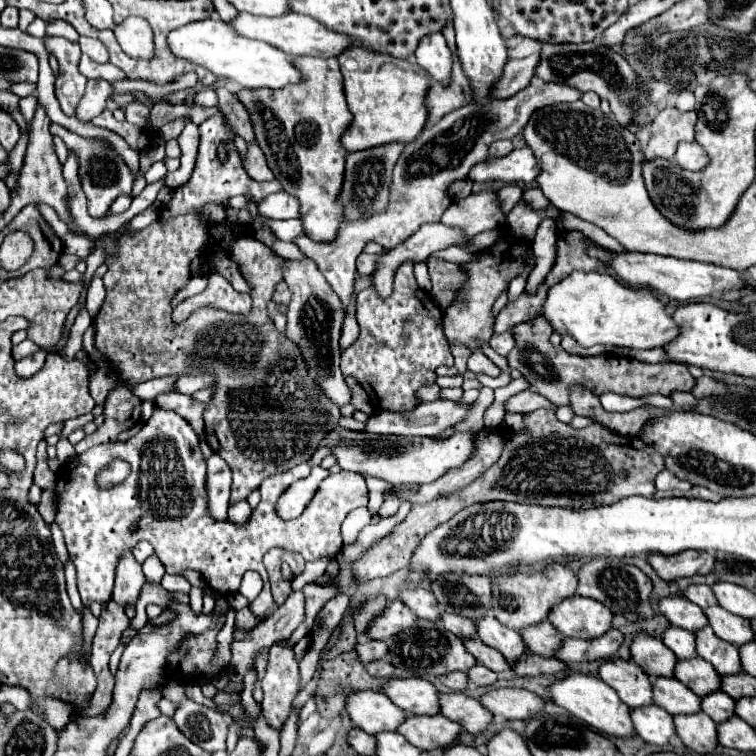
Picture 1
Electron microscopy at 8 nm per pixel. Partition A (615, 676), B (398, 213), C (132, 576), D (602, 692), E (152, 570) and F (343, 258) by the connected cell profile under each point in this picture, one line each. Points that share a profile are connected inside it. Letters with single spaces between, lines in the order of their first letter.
A
B F
C
D
E

